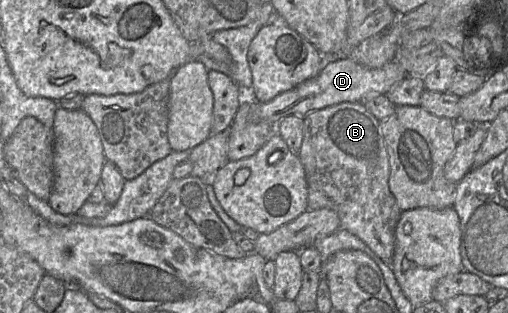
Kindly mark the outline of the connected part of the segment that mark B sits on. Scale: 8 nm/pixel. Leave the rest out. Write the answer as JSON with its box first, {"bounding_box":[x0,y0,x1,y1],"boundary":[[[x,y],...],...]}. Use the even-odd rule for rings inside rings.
{"bounding_box":[298,102,402,264],"boundary":[[[342,102],[310,112],[303,117],[303,140],[298,157],[305,170],[308,210],[334,210],[340,219],[340,229],[359,237],[382,260],[390,264],[394,253],[396,224],[402,210],[389,189],[389,158],[380,122],[361,102]]]}

